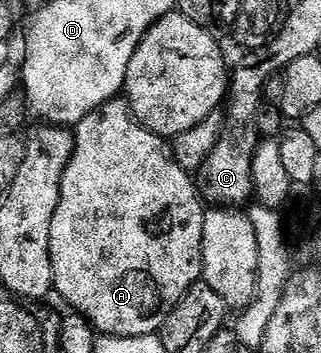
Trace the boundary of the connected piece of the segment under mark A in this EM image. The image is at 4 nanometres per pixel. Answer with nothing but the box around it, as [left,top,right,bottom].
[50,98,206,337]

